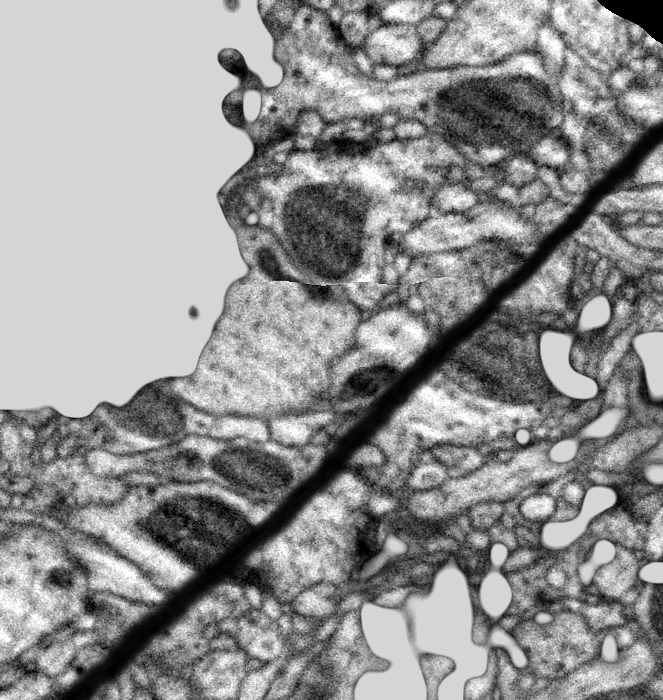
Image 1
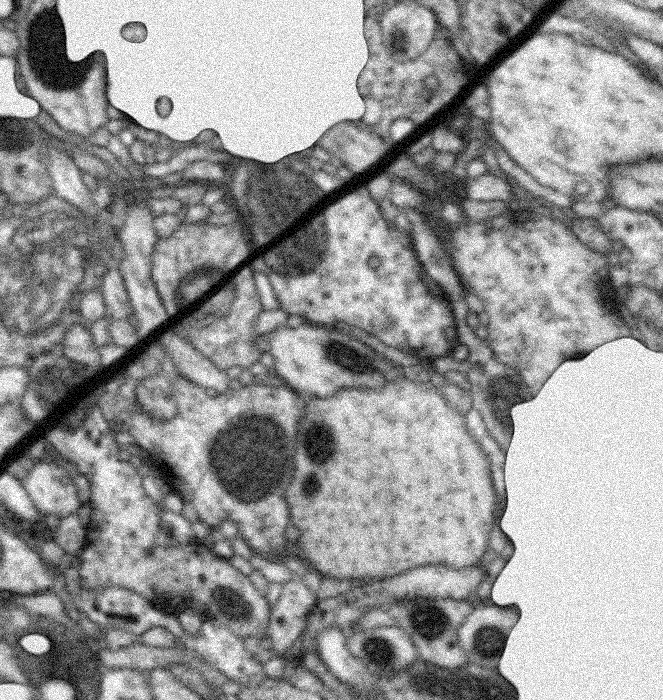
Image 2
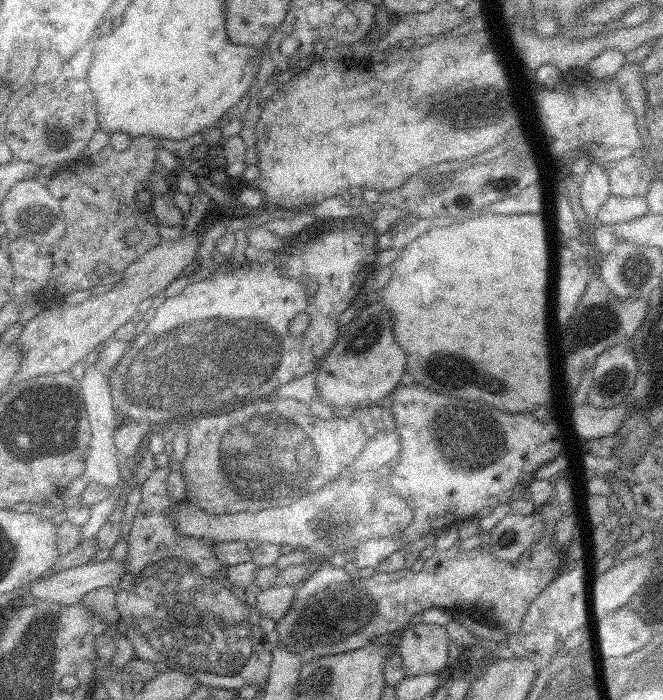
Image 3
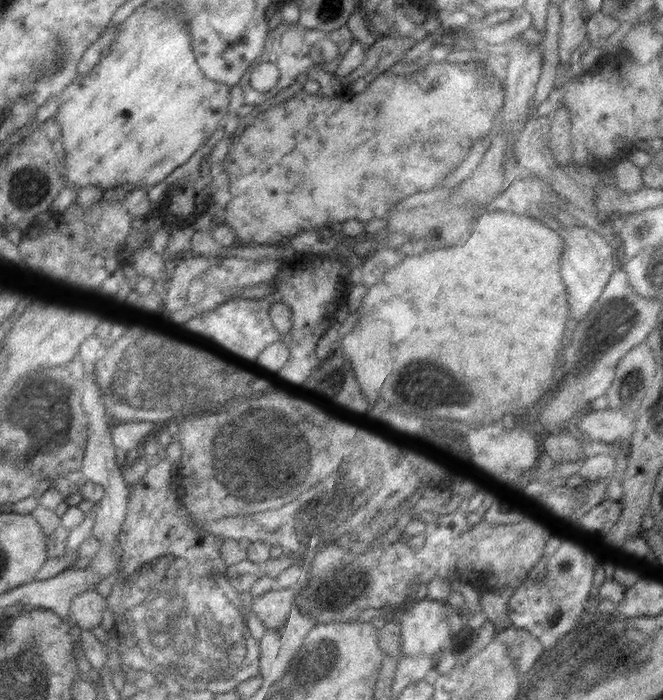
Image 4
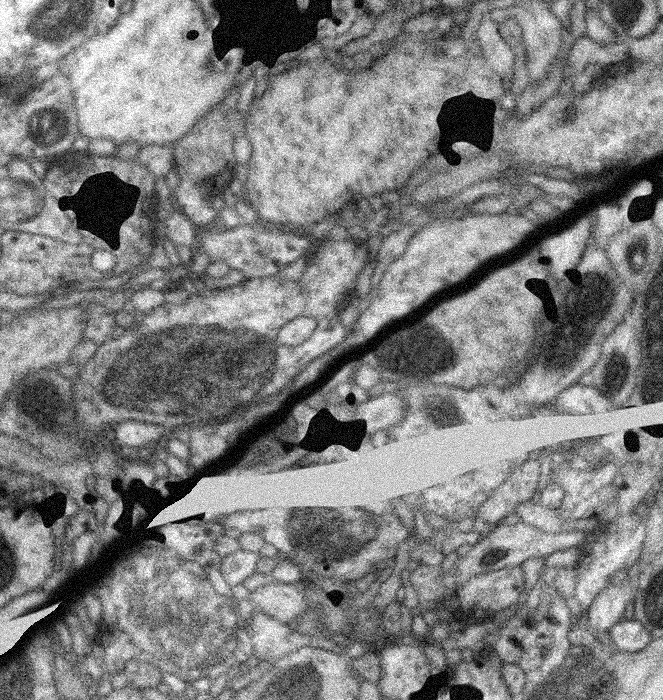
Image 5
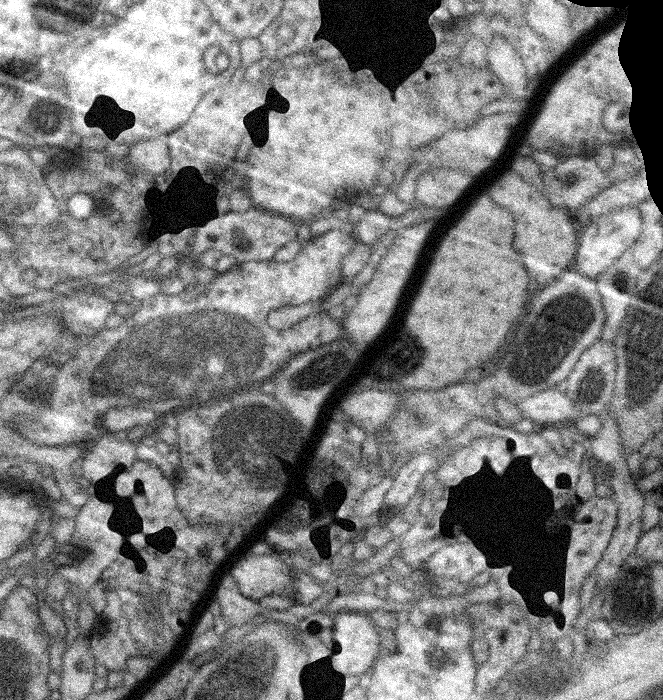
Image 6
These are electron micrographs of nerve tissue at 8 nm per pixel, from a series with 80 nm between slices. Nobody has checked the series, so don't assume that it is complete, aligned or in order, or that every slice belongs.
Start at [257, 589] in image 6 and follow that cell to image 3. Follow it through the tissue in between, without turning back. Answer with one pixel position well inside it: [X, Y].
[273, 601]

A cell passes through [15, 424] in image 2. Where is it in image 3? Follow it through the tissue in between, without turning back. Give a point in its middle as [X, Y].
[337, 696]

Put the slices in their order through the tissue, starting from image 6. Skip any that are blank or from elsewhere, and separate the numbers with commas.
6, 5, 4, 3, 2, 1

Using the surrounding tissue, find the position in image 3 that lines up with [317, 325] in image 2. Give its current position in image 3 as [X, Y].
[332, 347]

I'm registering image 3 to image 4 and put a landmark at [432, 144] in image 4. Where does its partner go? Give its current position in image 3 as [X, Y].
[465, 114]

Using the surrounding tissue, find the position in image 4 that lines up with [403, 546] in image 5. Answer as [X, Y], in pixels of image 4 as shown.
[419, 495]

